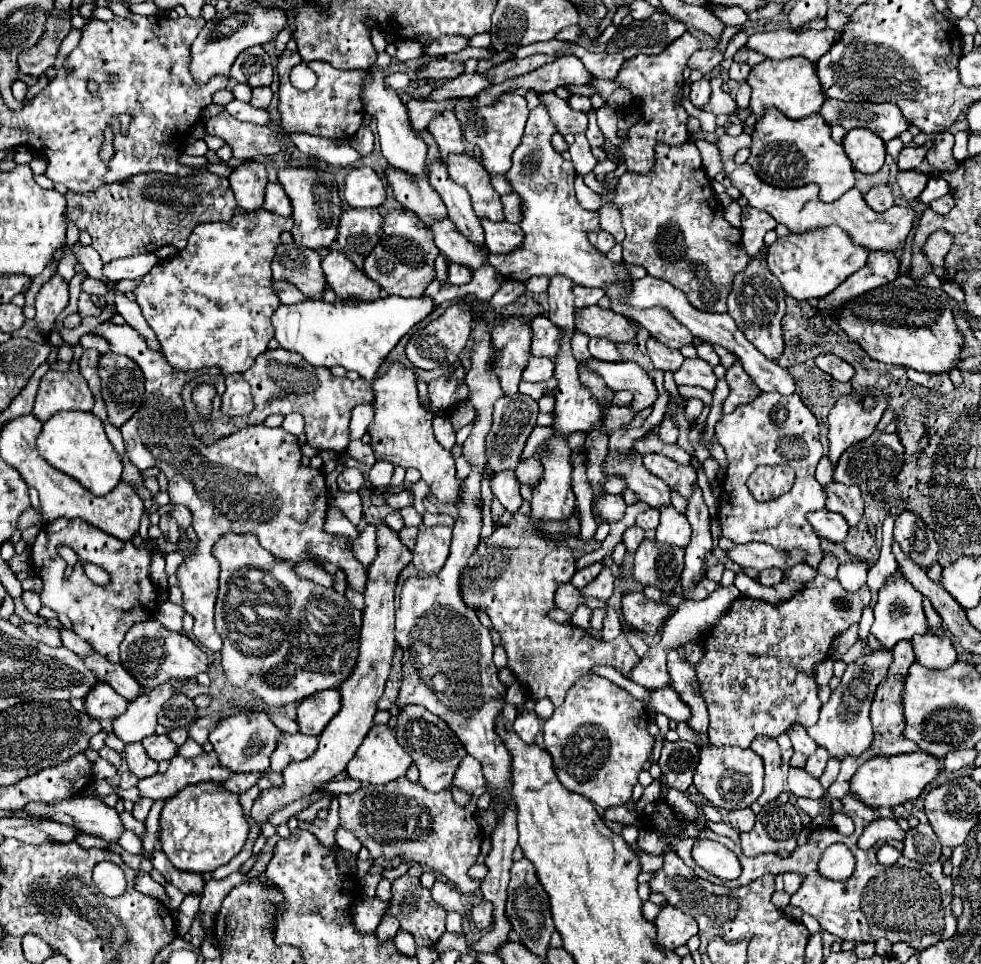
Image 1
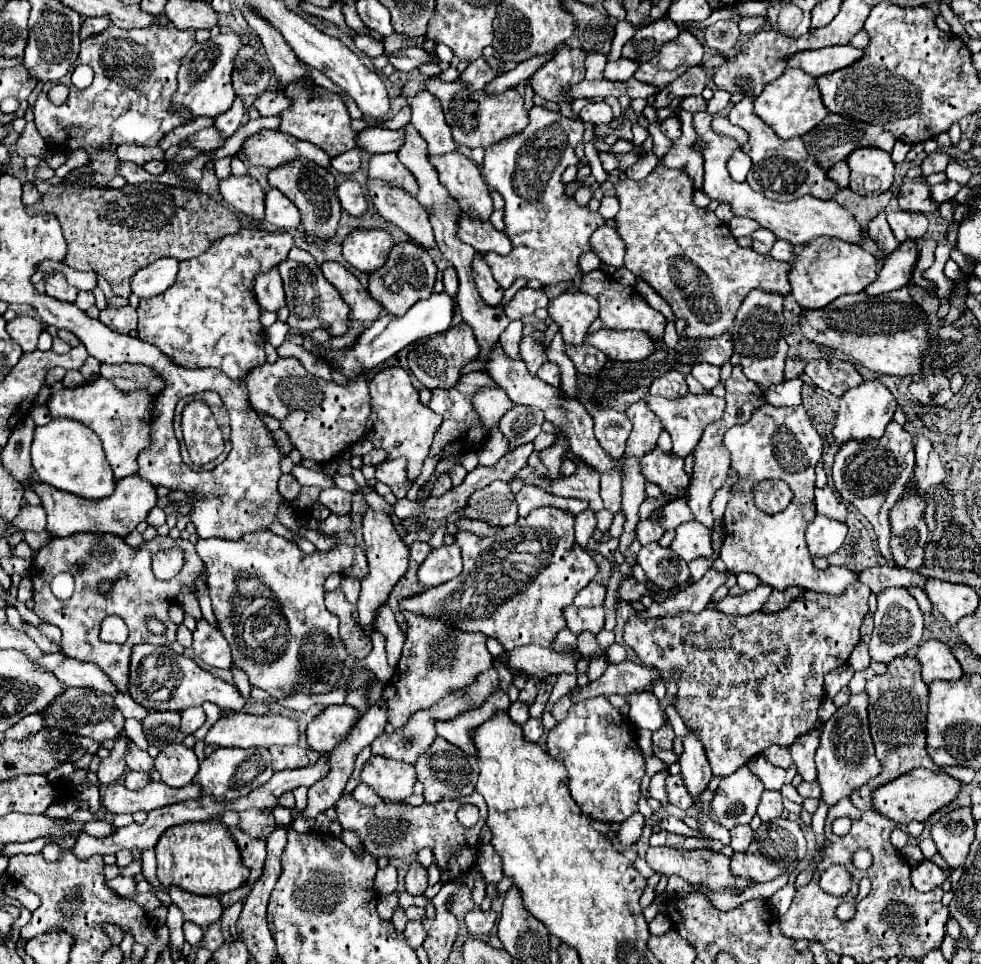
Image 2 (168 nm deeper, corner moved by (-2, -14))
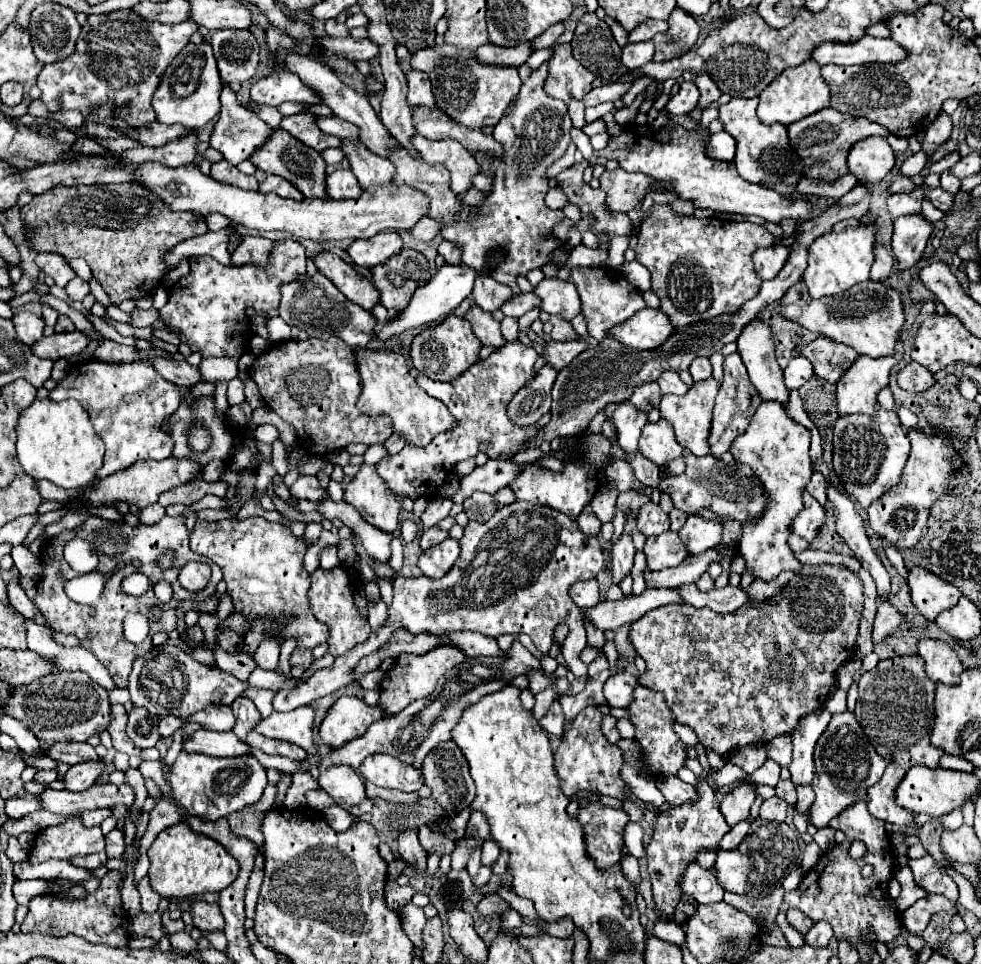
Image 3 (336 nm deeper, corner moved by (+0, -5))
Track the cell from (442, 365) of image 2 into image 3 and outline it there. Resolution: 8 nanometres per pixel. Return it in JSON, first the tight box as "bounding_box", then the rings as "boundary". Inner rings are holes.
{"bounding_box":[410,316,482,380],"boundary":[[[448,316],[444,322],[424,328],[410,346],[410,358],[414,368],[432,378],[432,380],[454,380],[458,378],[464,370],[468,370],[476,360],[478,360],[478,352],[480,352],[482,344],[480,340],[472,334],[470,322],[458,316]]]}

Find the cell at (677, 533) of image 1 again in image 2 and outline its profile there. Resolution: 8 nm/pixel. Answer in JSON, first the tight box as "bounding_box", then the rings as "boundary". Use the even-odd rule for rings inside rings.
{"bounding_box":[670,521,712,561],"boundary":[[[698,521],[682,523],[676,527],[676,537],[670,549],[680,555],[684,561],[692,561],[696,557],[712,557],[712,529],[702,527]]]}

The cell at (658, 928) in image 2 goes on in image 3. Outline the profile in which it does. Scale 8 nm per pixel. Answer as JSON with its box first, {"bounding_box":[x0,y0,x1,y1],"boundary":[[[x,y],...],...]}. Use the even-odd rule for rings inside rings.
{"bounding_box":[652,920,684,946],"boundary":[[[656,920],[654,928],[652,928],[652,934],[658,936],[660,940],[666,940],[666,942],[672,942],[672,944],[678,944],[682,946],[684,944],[684,930],[680,924],[672,922],[672,920]]]}

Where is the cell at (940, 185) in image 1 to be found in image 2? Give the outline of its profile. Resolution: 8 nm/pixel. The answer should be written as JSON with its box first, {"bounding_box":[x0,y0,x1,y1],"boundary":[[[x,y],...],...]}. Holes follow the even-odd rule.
{"bounding_box":[932,181,960,203],"boundary":[[[944,181],[944,183],[932,187],[932,199],[936,203],[944,203],[944,201],[952,199],[958,191],[960,191],[960,183],[956,183],[956,181]]]}

